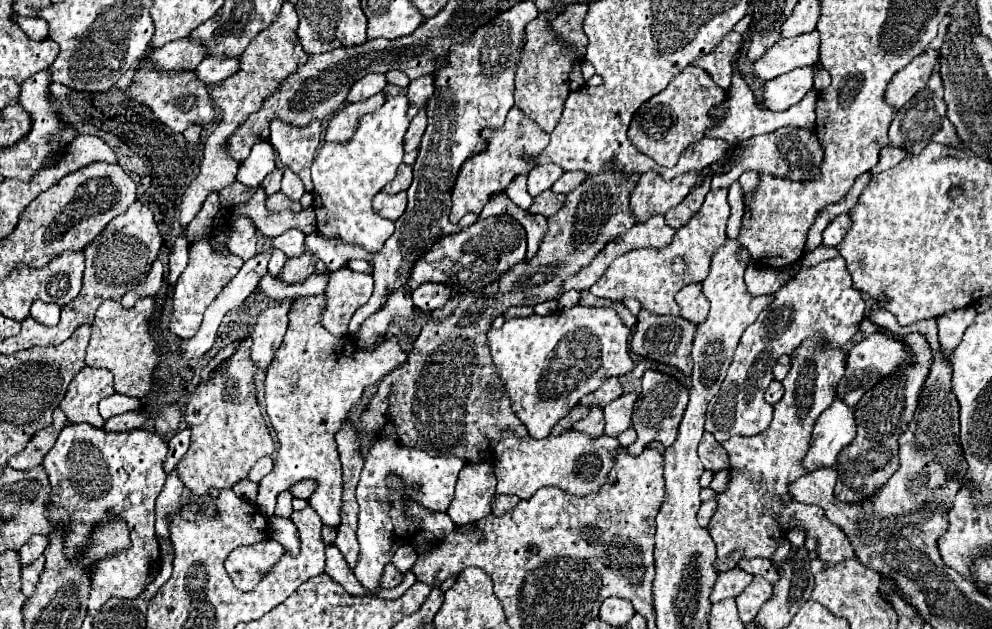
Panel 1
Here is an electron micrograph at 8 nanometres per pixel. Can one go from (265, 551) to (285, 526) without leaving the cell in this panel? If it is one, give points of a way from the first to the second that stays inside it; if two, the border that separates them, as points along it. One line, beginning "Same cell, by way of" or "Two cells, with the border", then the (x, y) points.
Two cells, with the border (269, 539), (277, 540), (280, 544), (282, 544), (282, 546), (284, 546), (285, 551)

